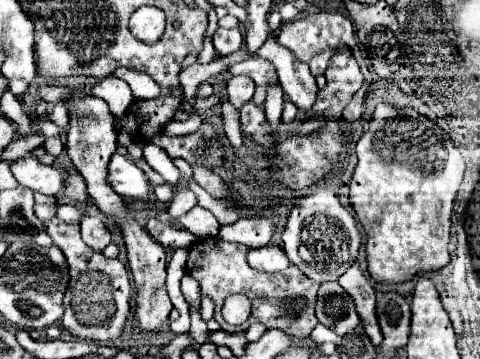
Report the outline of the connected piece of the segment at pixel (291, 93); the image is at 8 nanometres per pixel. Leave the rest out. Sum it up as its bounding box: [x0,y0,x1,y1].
[252,26,318,110]

